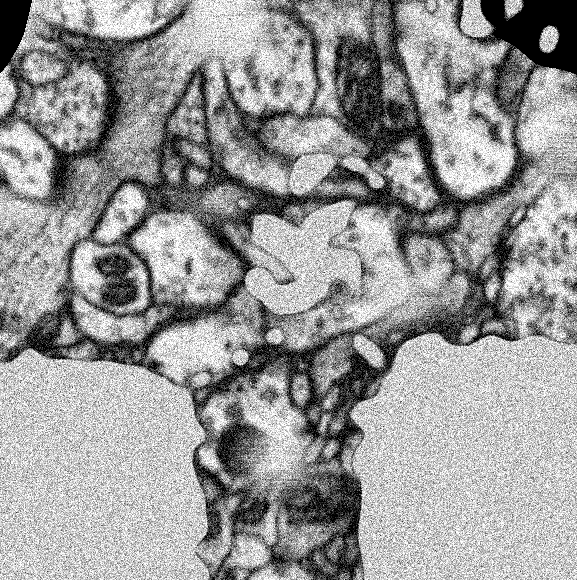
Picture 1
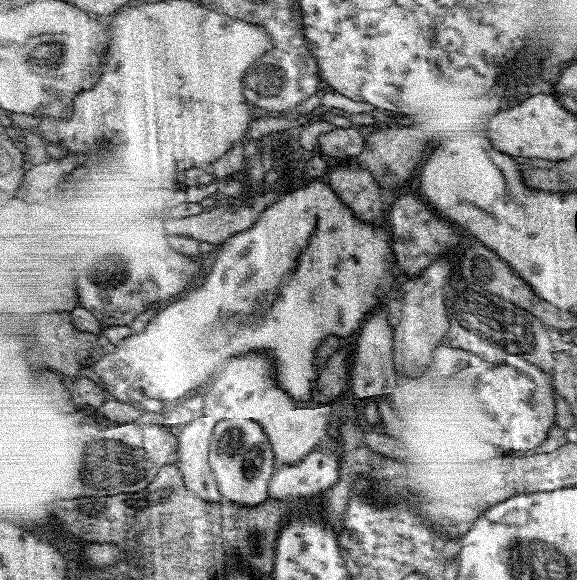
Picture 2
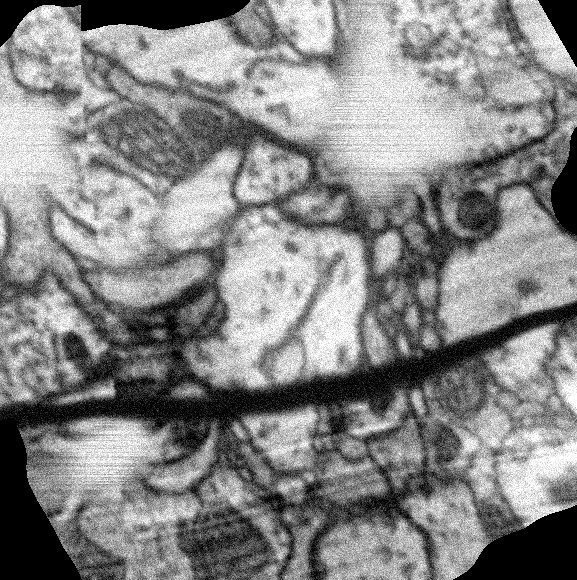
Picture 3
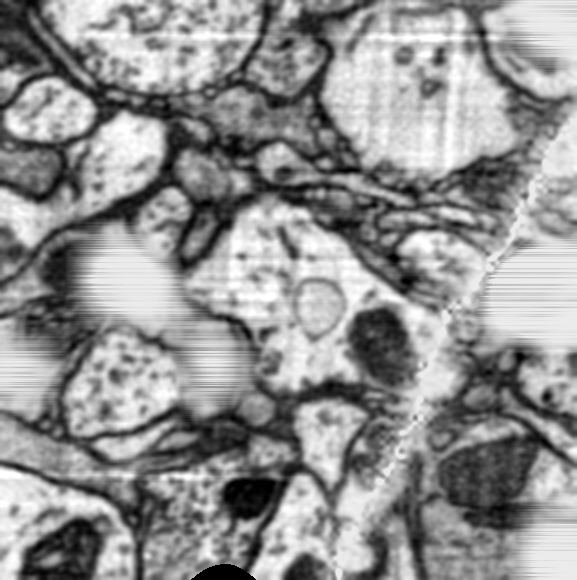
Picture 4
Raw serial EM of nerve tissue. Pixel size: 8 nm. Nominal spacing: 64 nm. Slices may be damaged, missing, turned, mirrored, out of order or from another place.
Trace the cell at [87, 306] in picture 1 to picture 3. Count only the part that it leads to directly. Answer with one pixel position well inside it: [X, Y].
[177, 476]

